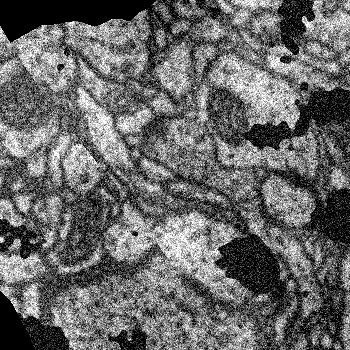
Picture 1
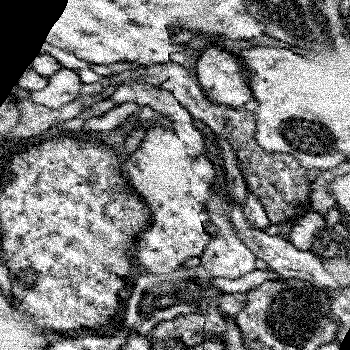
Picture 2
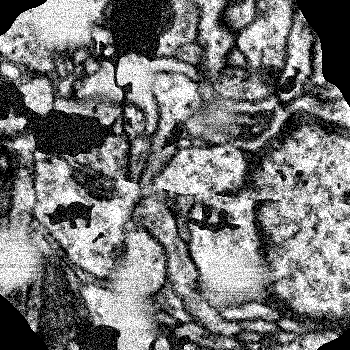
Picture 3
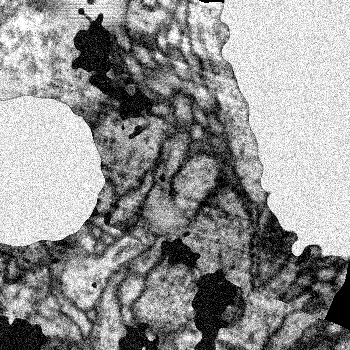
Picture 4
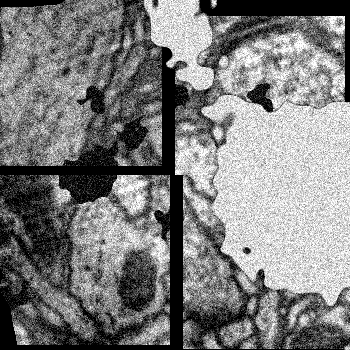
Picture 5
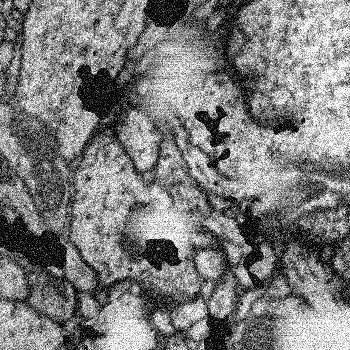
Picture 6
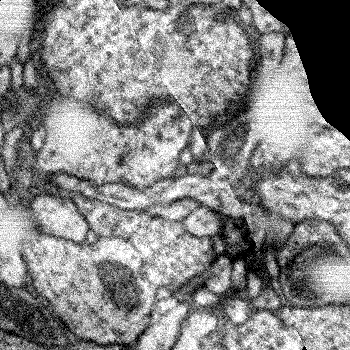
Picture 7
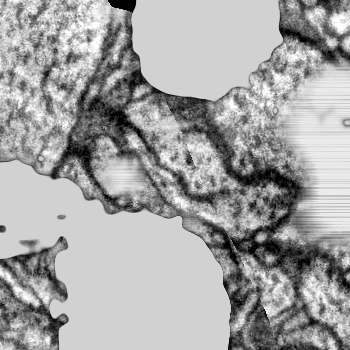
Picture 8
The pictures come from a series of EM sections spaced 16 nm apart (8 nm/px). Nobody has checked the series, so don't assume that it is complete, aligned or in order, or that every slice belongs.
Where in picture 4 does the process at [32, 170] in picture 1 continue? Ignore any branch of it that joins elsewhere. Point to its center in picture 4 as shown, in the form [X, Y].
[49, 308]

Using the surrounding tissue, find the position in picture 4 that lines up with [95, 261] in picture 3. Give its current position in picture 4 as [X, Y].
[234, 215]

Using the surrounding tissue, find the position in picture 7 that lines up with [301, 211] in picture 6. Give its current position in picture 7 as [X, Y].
[247, 157]

